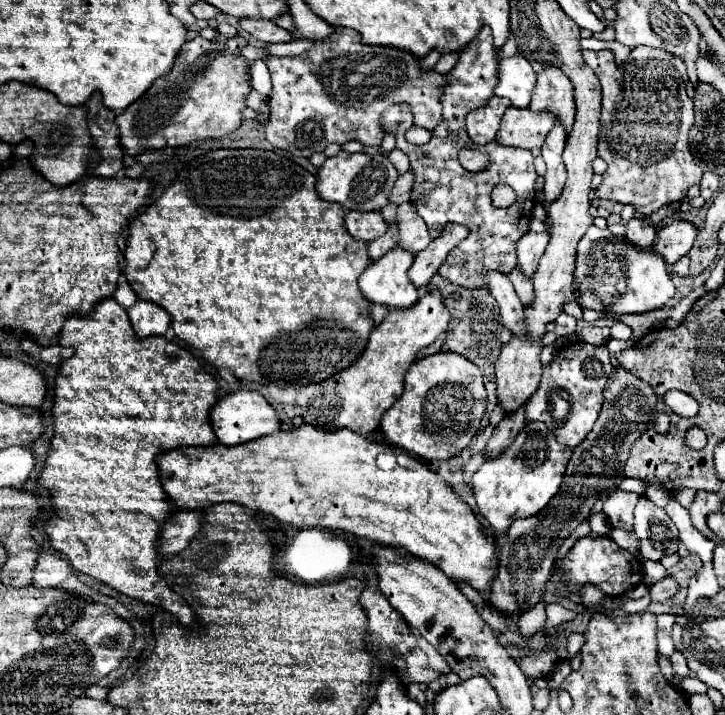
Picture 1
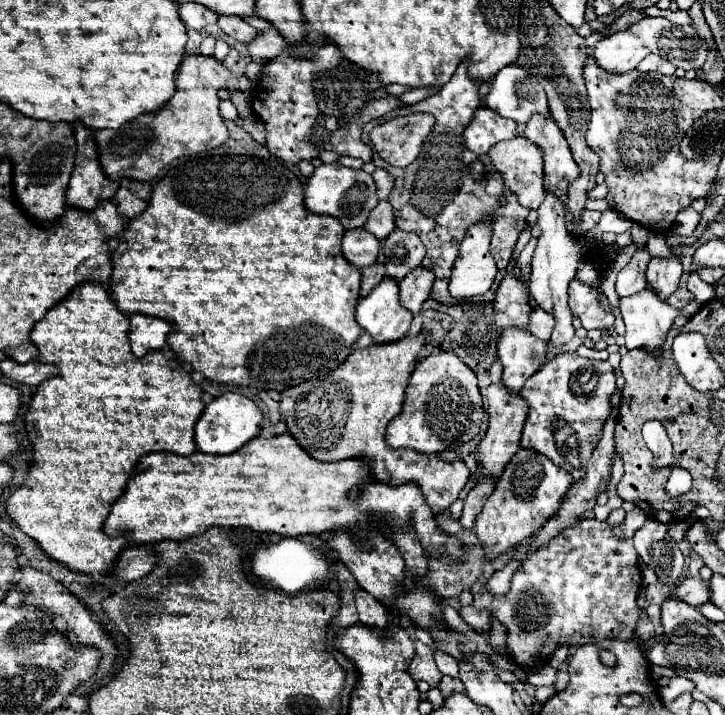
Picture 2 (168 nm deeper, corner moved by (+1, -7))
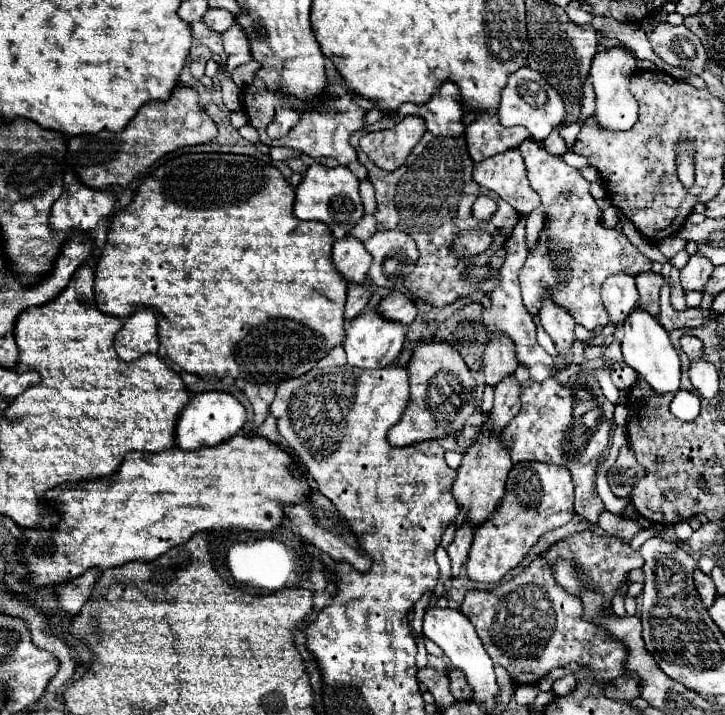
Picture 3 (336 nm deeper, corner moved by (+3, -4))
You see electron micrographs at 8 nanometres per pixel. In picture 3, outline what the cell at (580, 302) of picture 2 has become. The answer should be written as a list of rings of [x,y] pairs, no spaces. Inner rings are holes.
[[[533,139],[521,143],[519,151],[527,167],[527,179],[533,191],[539,193],[547,219],[519,275],[525,307],[531,315],[539,315],[545,293],[553,293],[553,303],[563,307],[577,325],[589,331],[605,327],[609,315],[599,295],[603,281],[615,273],[639,275],[651,271],[651,261],[621,231],[603,225],[603,211],[589,193],[589,181],[569,167],[563,157],[549,155]]]

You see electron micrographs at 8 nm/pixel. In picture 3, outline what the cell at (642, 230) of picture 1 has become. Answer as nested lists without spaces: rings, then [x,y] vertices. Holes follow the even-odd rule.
[[[615,275],[609,277],[601,287],[601,299],[607,307],[609,321],[613,325],[623,325],[629,313],[637,307],[637,287],[633,285],[635,277]]]

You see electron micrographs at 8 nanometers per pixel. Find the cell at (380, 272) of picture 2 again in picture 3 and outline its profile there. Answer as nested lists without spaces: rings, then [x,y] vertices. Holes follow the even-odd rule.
[[[349,285],[347,289],[347,305],[345,305],[345,321],[351,321],[359,317],[367,309],[371,291],[365,289],[363,285]]]

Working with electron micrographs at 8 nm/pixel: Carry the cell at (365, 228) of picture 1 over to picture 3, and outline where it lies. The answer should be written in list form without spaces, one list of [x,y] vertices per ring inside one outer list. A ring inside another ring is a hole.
[[[345,237],[335,241],[331,253],[335,269],[343,275],[347,283],[363,283],[369,271],[369,253],[363,249],[361,241],[353,241],[353,237]]]

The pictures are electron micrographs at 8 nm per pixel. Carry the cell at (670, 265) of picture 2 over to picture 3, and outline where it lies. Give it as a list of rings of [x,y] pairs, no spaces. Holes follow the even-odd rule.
[[[649,271],[649,273],[641,273],[635,277],[635,285],[639,291],[639,303],[637,307],[647,311],[649,315],[657,317],[659,315],[659,289],[663,285],[663,277]]]

